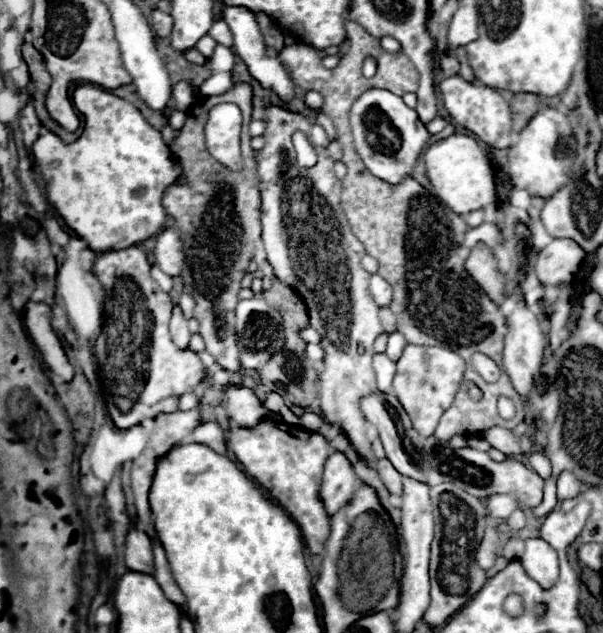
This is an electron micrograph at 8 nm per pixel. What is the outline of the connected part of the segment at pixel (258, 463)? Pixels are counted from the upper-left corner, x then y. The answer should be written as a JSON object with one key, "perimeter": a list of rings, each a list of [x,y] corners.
{"perimeter":[[[263,420],[251,430],[233,428],[227,436],[227,444],[233,448],[247,476],[257,480],[271,494],[271,498],[283,506],[287,514],[299,524],[311,554],[321,554],[329,536],[329,516],[319,498],[323,466],[331,454],[327,440],[321,434],[309,434],[307,440],[301,440],[281,430],[281,424]]]}

